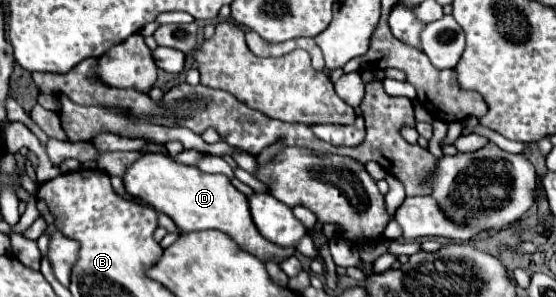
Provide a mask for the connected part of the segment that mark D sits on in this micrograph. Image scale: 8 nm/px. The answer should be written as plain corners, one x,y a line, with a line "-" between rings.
149,154
133,162
127,172
123,174
125,188
129,194
135,198
141,198
143,202
149,202
155,210
167,214
177,228
187,234
195,230
205,230
205,228
217,228
229,234
245,252
255,254
259,260
269,262
273,260
275,264
281,264
285,258
289,258
293,252
285,250
269,240
265,240
259,232
257,226
251,220
249,212
249,198
241,194
227,176
223,174
205,174
199,168
179,164
171,160
169,156
163,154

